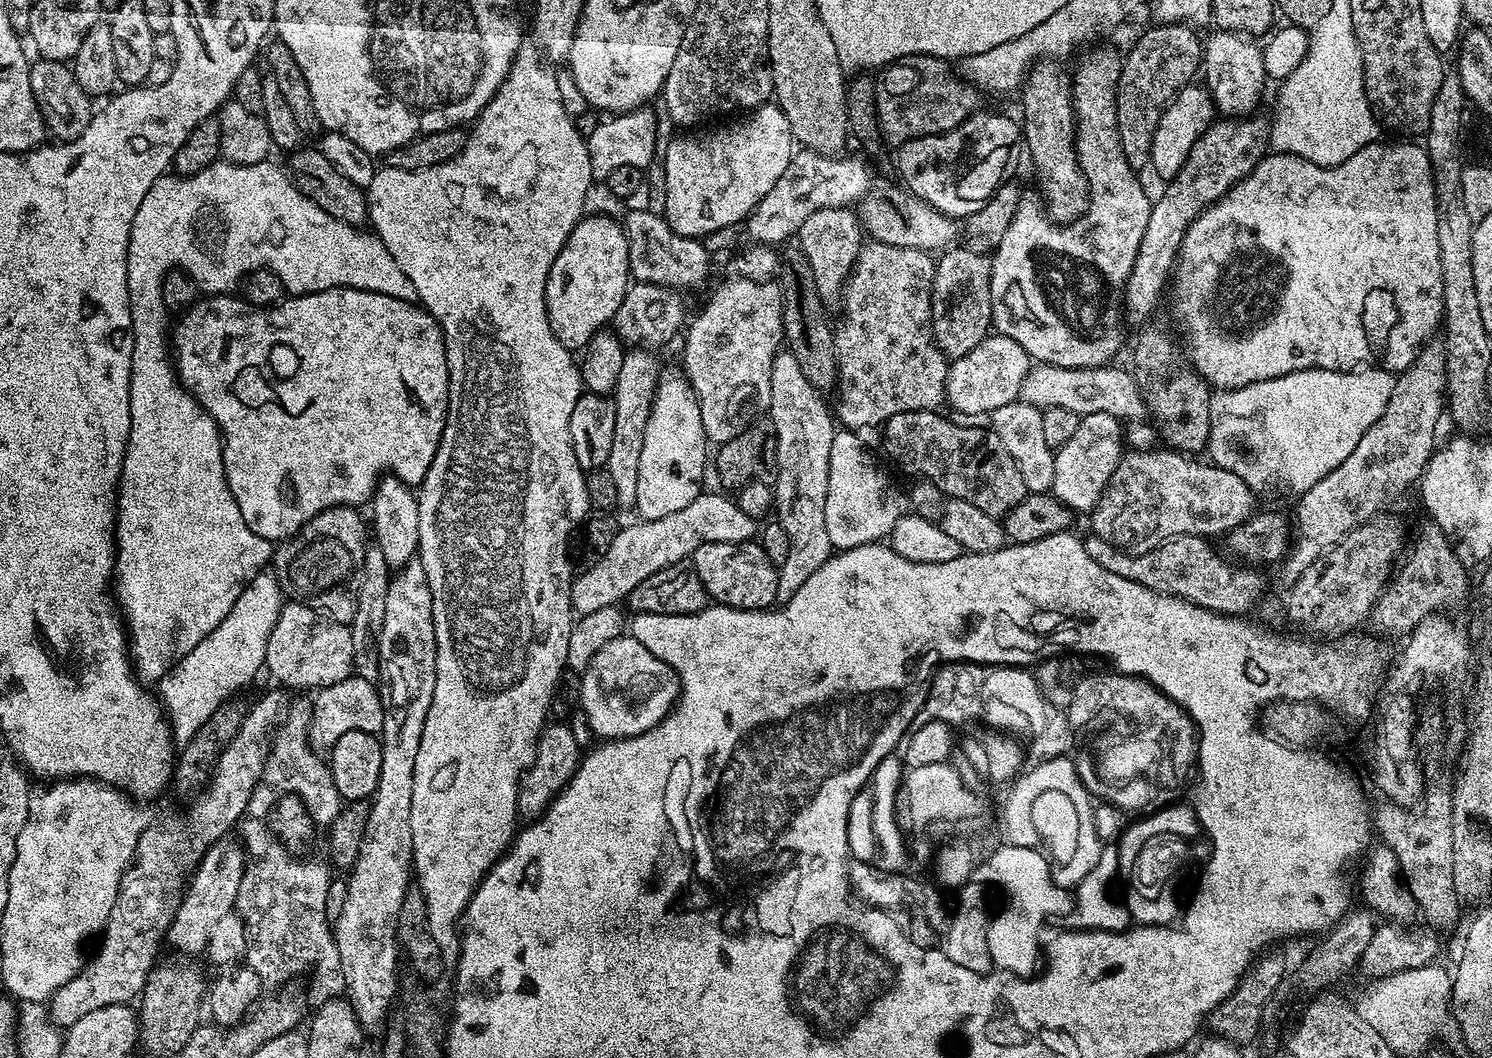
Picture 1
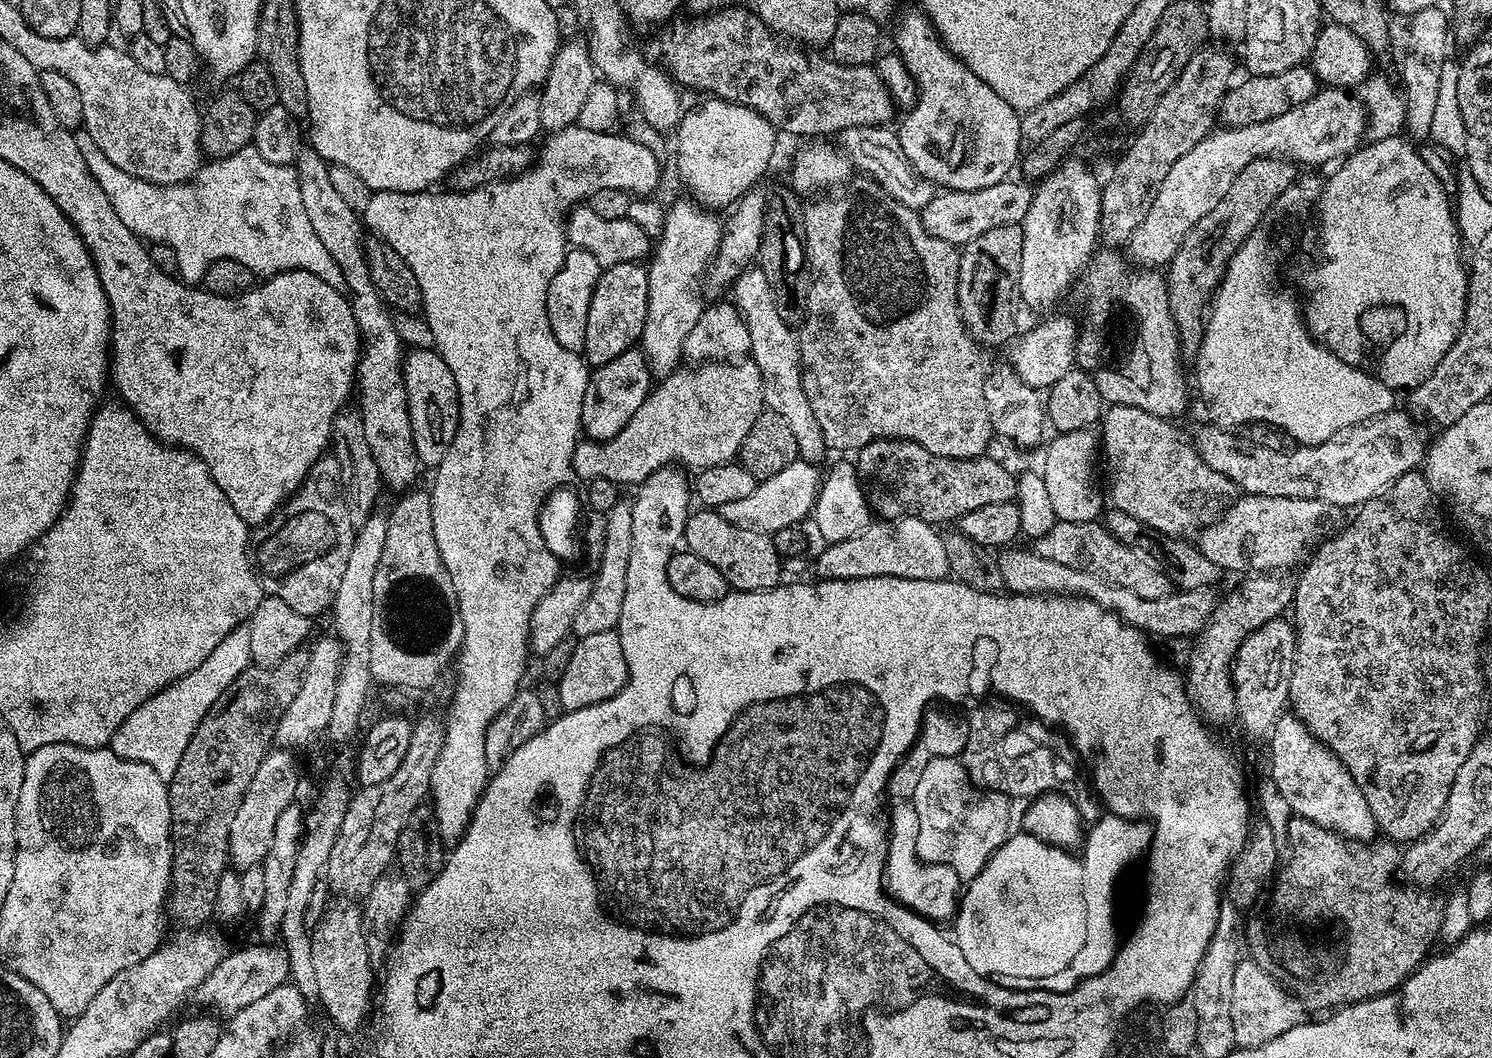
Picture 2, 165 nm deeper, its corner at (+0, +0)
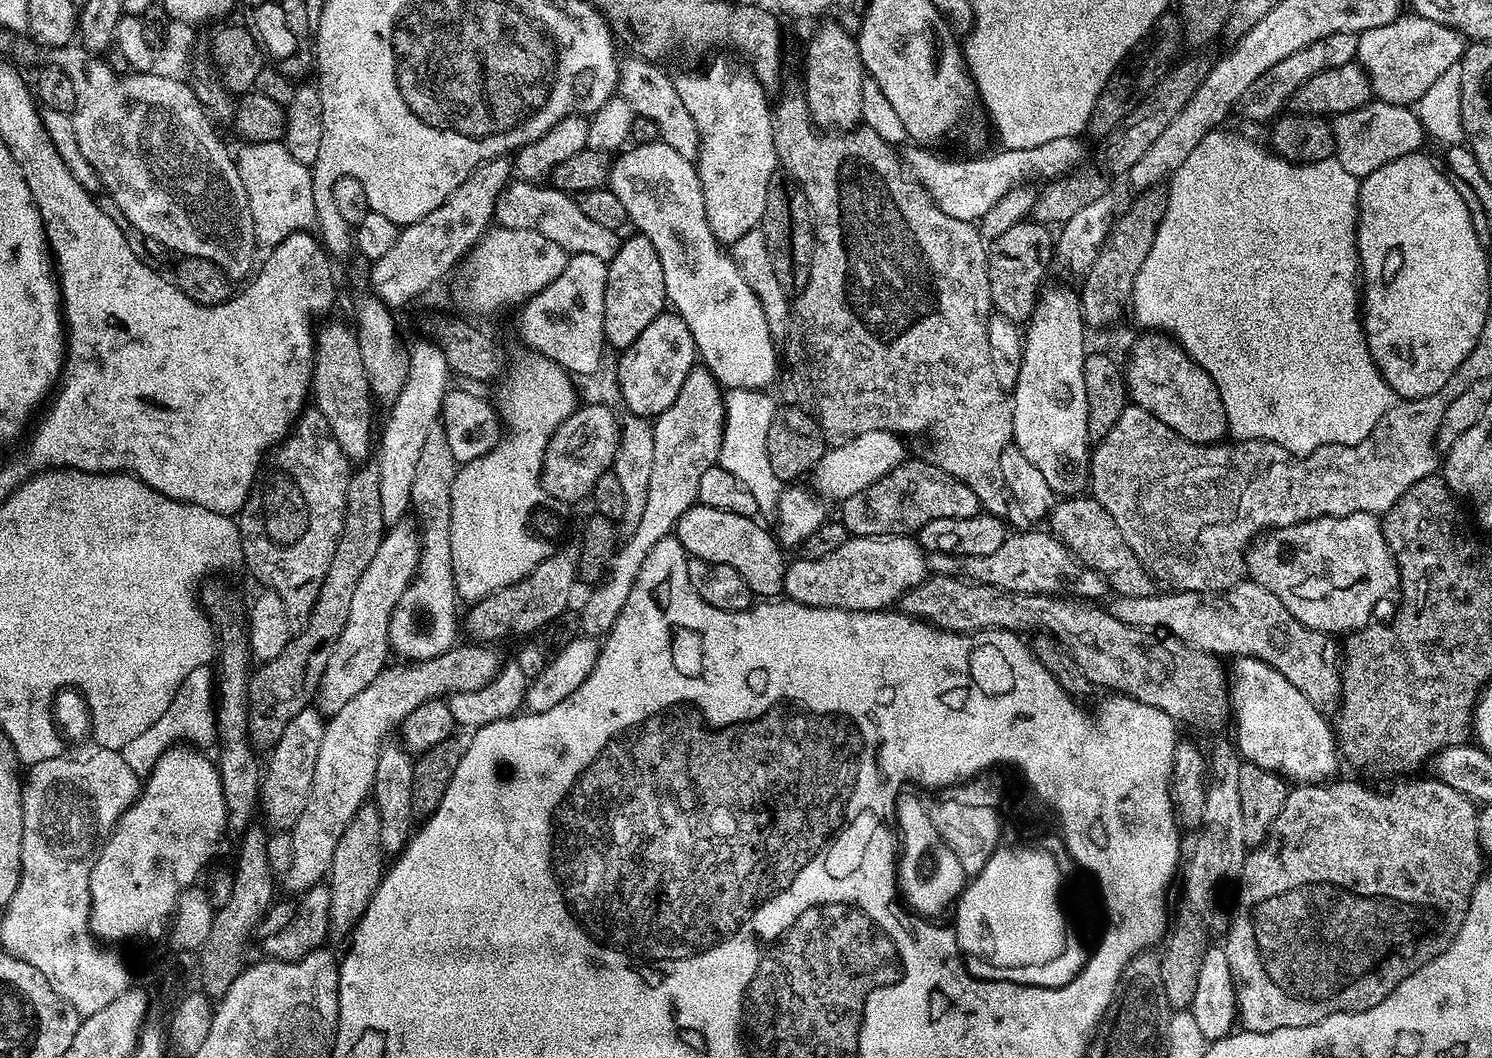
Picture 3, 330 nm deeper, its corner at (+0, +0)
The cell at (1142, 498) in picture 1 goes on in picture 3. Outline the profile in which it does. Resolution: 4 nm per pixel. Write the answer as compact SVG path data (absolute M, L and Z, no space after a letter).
M1359 512L1349 516L1323 516L1322 518L1314 518L1294 526L1271 529L1263 533L1249 547L1246 553L1246 572L1250 577L1251 583L1261 584L1263 588L1270 590L1270 594L1274 594L1274 598L1278 598L1278 602L1282 602L1282 606L1286 606L1286 610L1290 610L1290 614L1295 620L1302 622L1305 626L1312 628L1316 632L1325 634L1333 634L1332 632L1351 634L1360 631L1361 628L1365 627L1373 619L1372 611L1375 610L1380 596L1386 595L1387 592L1395 593L1400 587L1400 571L1396 567L1396 558L1391 549L1388 548L1388 542L1384 538L1384 525L1381 517L1375 512Z

